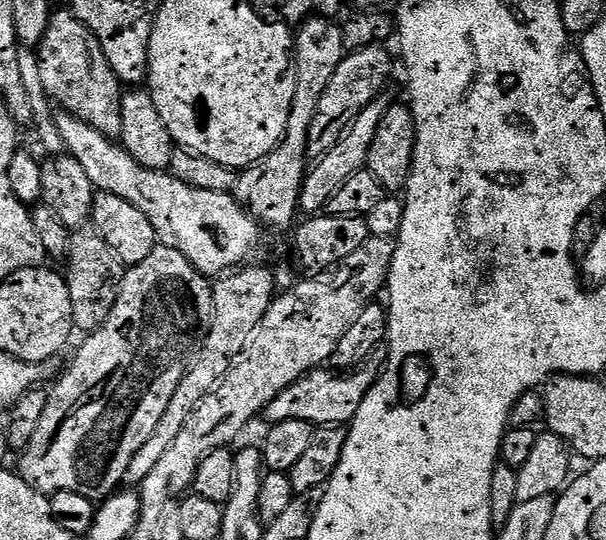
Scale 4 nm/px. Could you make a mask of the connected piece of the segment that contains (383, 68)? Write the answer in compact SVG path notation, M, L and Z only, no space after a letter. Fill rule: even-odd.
M374 45L348 52L341 67L333 71L333 79L329 79L329 87L325 87L321 103L317 103L313 127L309 127L307 152L312 158L318 159L330 151L342 139L357 115L361 115L361 111L365 111L365 107L369 107L369 103L384 92L383 88L391 77L391 57L387 51L382 45Z

